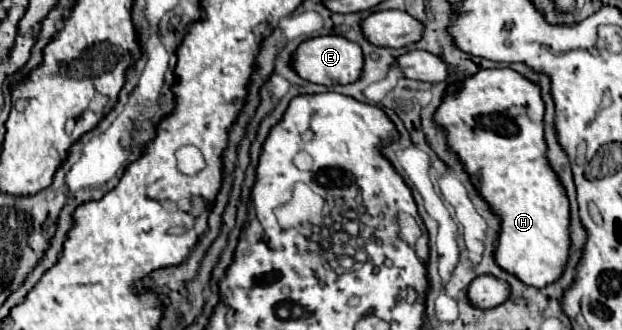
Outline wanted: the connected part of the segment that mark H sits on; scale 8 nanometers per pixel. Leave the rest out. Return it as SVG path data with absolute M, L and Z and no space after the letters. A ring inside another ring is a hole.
M486 69L474 77L468 77L460 87L450 87L440 109L436 111L436 121L448 131L448 145L458 153L464 163L466 173L480 189L490 207L502 217L500 241L494 253L496 263L518 275L526 285L546 287L558 281L566 269L570 257L570 203L558 173L552 169L544 139L544 101L540 95L540 85L528 81L518 71Z

